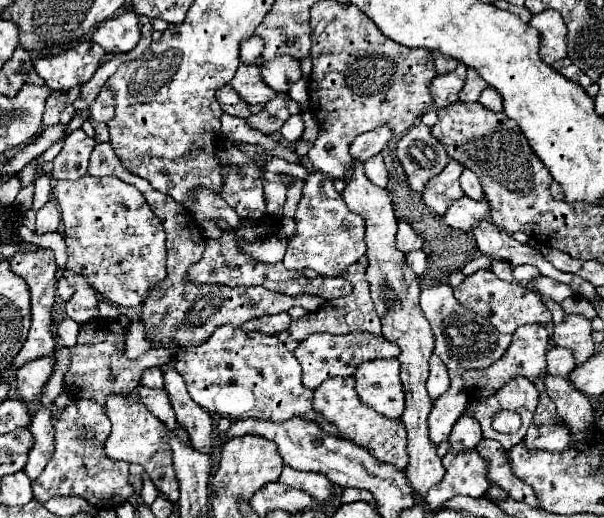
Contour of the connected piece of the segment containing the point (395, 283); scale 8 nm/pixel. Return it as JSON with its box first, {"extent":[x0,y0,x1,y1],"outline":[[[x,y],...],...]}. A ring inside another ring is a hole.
{"extent":[342,160,444,498],"outline":[[[362,160],[354,162],[354,174],[346,182],[346,188],[342,192],[342,198],[346,206],[360,214],[366,222],[366,256],[368,256],[368,268],[366,268],[366,282],[370,284],[370,296],[376,306],[376,314],[382,320],[382,334],[386,340],[400,346],[400,378],[406,392],[406,410],[402,414],[402,422],[408,432],[408,464],[404,468],[408,486],[414,490],[418,498],[424,498],[426,492],[436,486],[444,478],[444,466],[440,456],[436,454],[436,446],[428,438],[428,424],[426,418],[430,414],[432,402],[426,398],[426,378],[428,378],[428,360],[434,350],[434,336],[430,332],[430,324],[418,304],[418,276],[406,266],[404,254],[396,248],[396,230],[398,230],[398,218],[394,216],[390,196],[384,188],[374,186],[366,174]]]}

